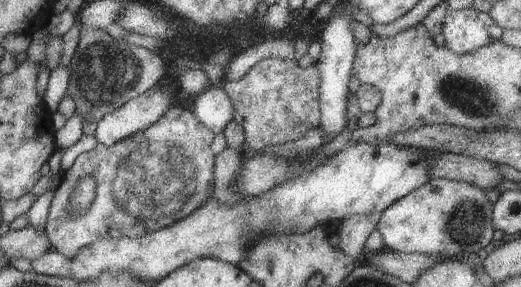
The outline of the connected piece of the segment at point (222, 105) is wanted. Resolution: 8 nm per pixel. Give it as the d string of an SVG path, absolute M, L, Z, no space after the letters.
M211 86L194 100L194 114L213 132L219 133L235 115L232 101L223 87Z

